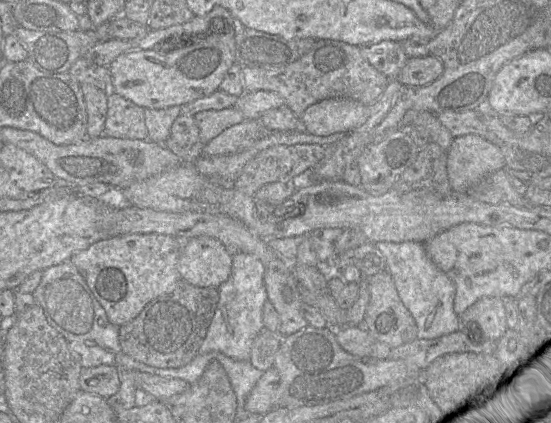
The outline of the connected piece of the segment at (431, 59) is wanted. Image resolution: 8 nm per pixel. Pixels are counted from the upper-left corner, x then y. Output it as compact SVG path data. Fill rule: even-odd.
M432 55L408 58L396 80L404 86L422 87L436 81L443 73L440 59Z

